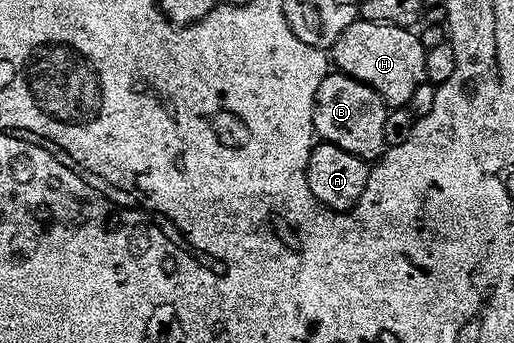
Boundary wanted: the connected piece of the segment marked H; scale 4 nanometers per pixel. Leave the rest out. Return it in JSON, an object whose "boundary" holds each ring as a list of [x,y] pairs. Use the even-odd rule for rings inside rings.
{"boundary":[[[362,19],[354,21],[345,31],[345,35],[337,39],[333,50],[334,68],[346,77],[373,87],[373,91],[380,93],[388,106],[410,106],[414,93],[425,81],[427,49],[419,42],[417,34],[418,32],[396,25],[369,23]]]}

